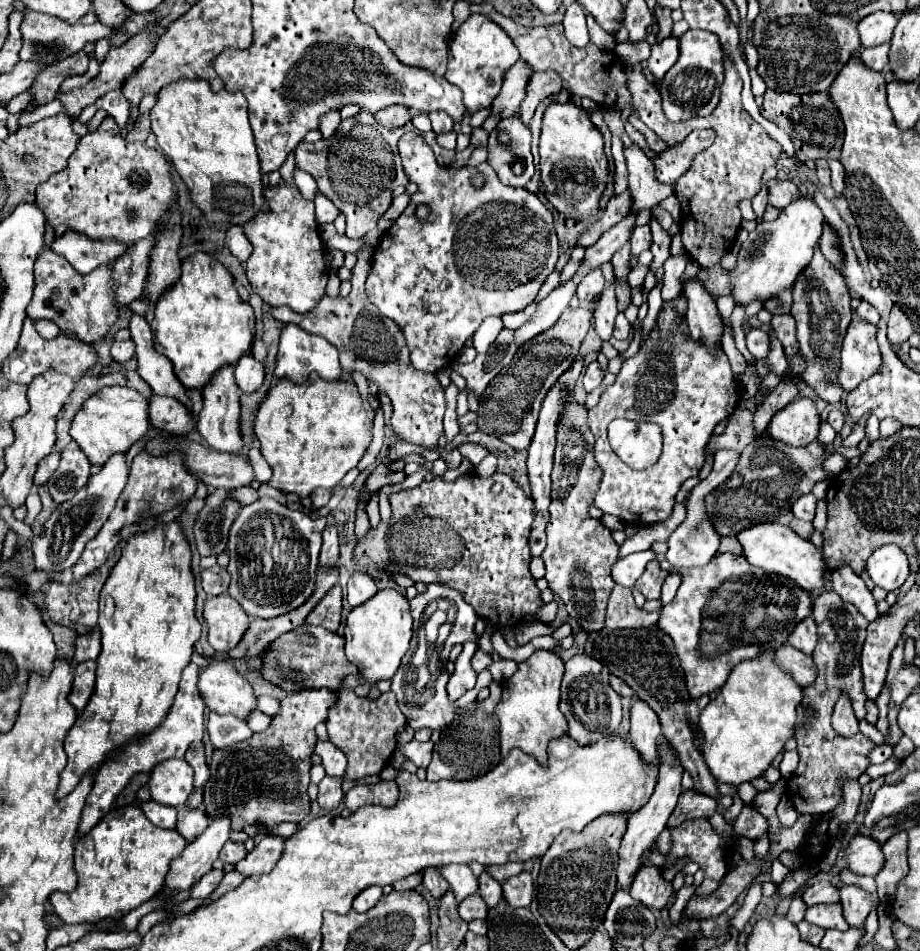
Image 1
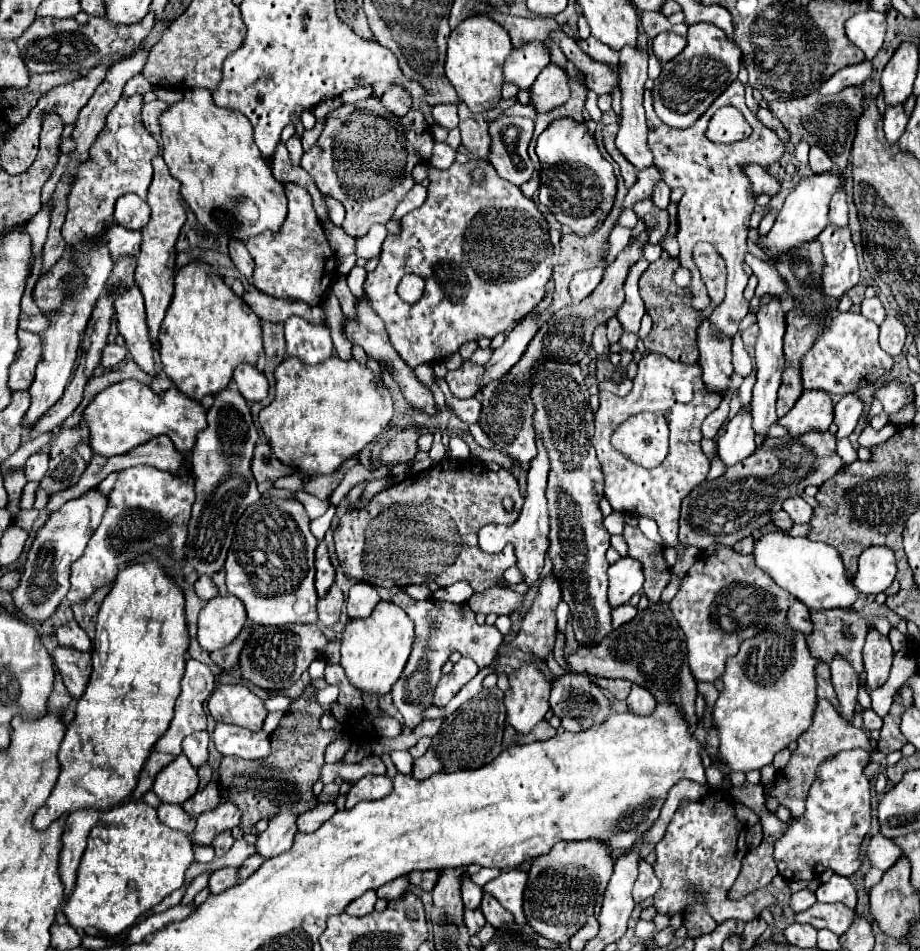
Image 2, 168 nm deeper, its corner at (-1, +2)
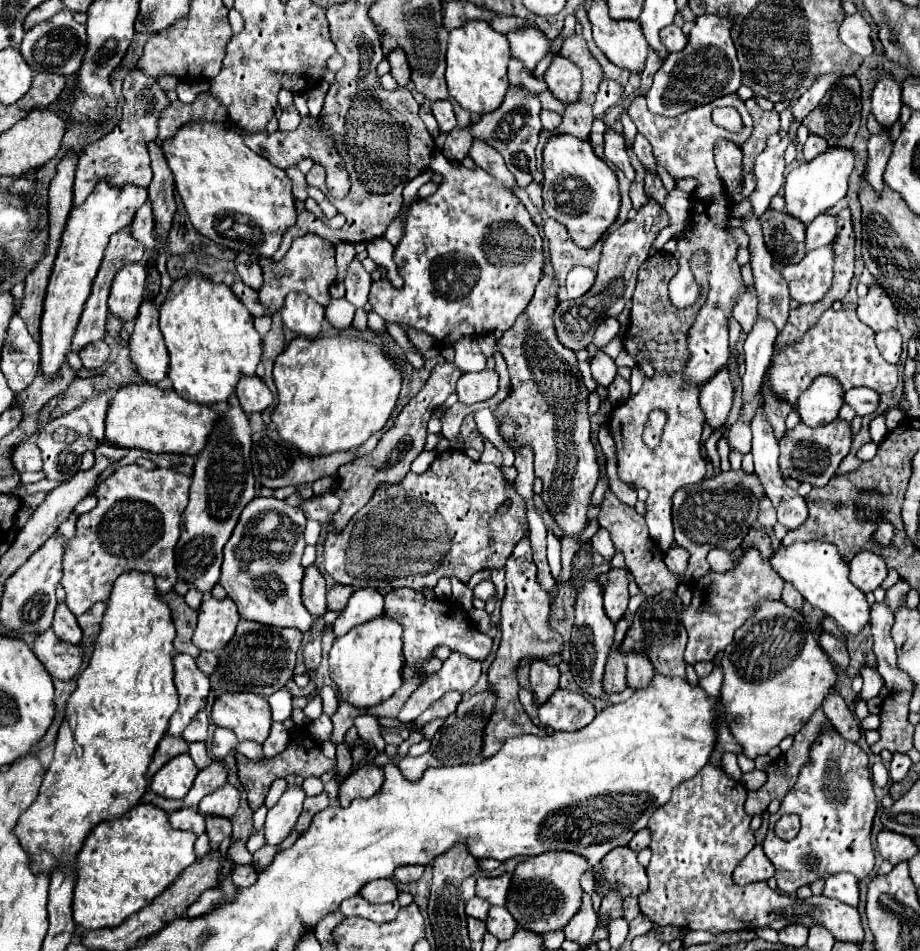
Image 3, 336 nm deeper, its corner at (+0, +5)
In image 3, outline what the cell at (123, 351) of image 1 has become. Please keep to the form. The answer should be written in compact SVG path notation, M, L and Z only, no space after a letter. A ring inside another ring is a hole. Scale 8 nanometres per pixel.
M103 340L93 342L93 344L85 346L79 352L81 362L83 362L83 368L87 368L87 370L97 370L97 368L105 366L107 360L109 360L109 354L111 354L111 348Z

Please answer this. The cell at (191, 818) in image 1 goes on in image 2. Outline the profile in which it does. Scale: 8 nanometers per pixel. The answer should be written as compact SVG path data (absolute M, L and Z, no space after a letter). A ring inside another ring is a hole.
M212 779L210 783L206 783L204 789L196 791L182 807L188 815L194 815L198 817L202 811L206 809L212 809L212 807L218 807L220 803L220 791L218 791L218 781Z

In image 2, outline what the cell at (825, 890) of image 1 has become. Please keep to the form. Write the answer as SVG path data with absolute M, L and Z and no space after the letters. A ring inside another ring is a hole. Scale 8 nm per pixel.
M832 875L828 883L822 883L816 889L816 899L820 903L844 903L848 907L856 907L856 887L848 877Z

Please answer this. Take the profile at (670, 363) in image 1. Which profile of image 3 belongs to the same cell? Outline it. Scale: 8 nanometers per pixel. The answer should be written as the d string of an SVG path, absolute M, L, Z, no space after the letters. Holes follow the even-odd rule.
M655 372L651 378L645 376L643 388L635 396L629 396L623 404L615 406L609 416L609 432L615 438L619 480L633 490L645 488L649 492L649 498L645 502L647 506L645 518L649 520L651 538L657 542L657 546L663 552L667 552L675 542L673 520L671 520L671 506L673 506L671 498L675 490L687 484L697 484L707 474L707 464L699 450L703 424L705 424L705 414L701 412L701 404L699 404L699 386L687 382L681 376L681 372L675 374ZM655 408L667 414L667 424L663 430L665 444L661 444L655 450L649 450L641 440L641 430L645 424L645 416Z

